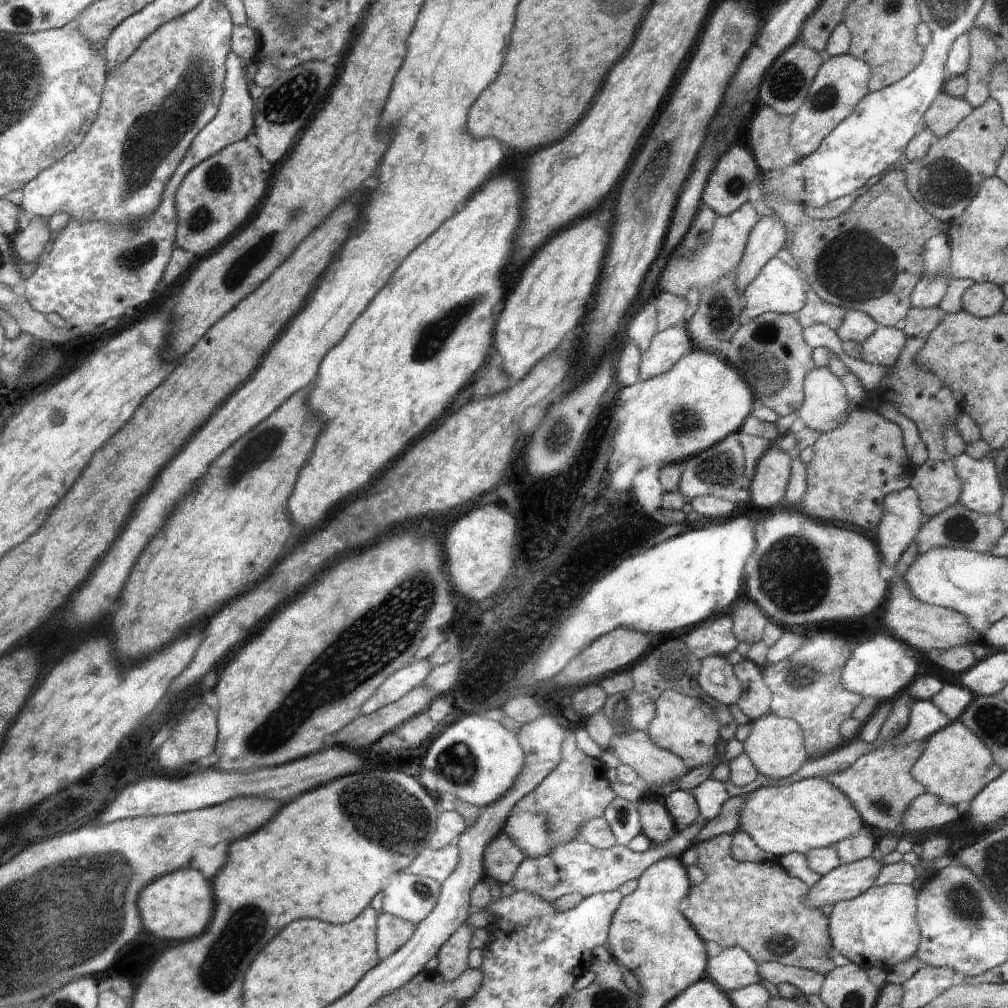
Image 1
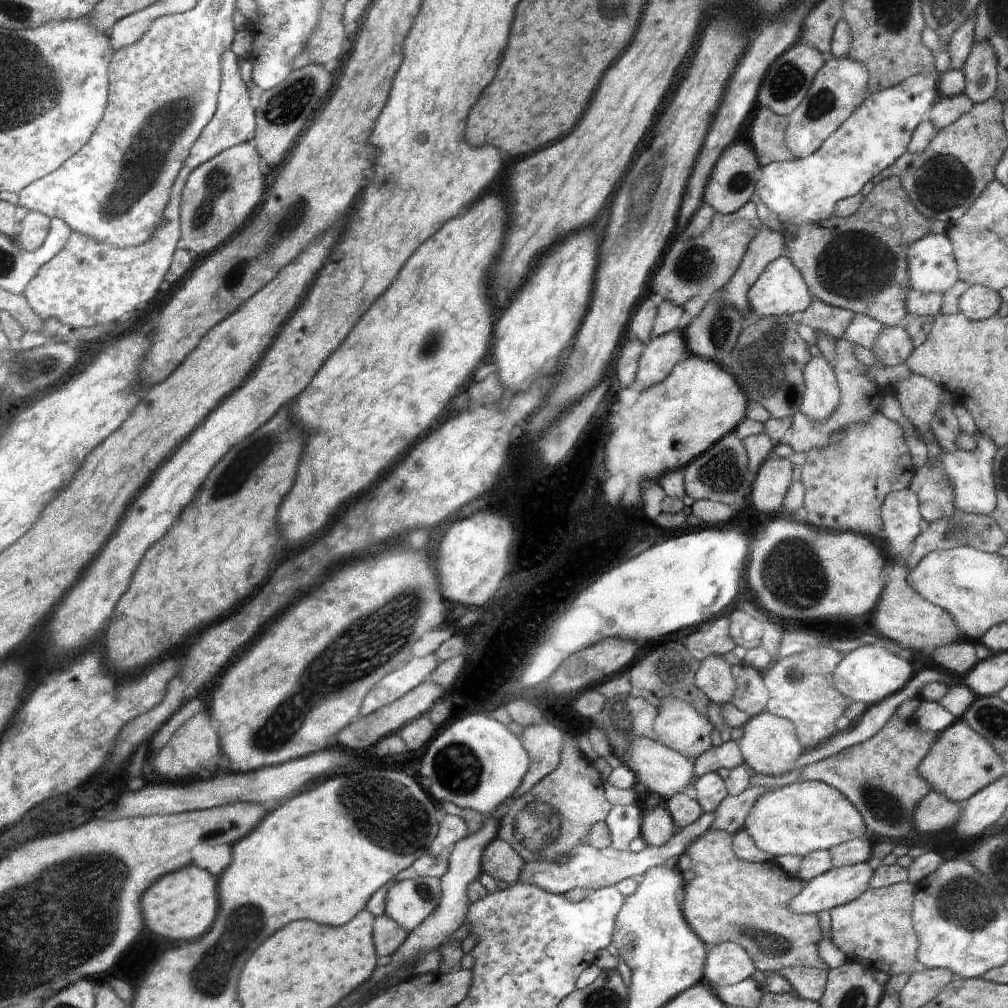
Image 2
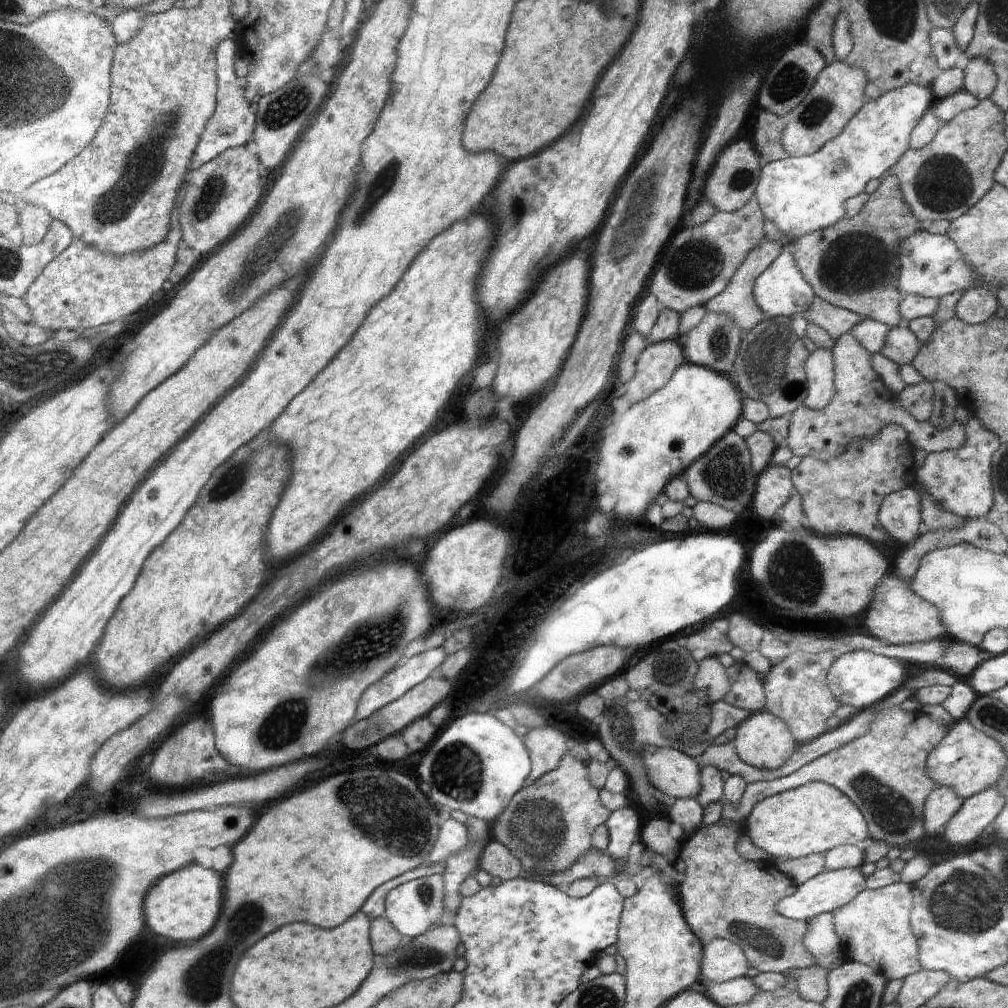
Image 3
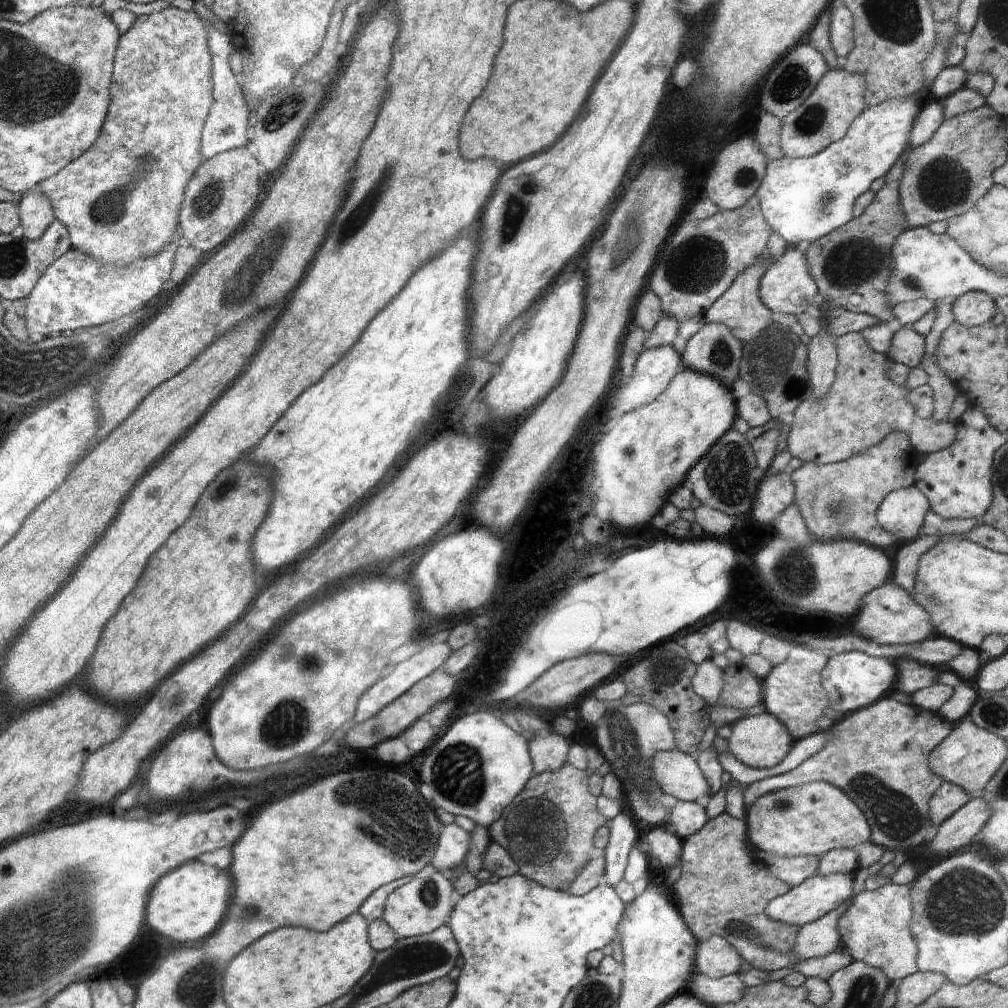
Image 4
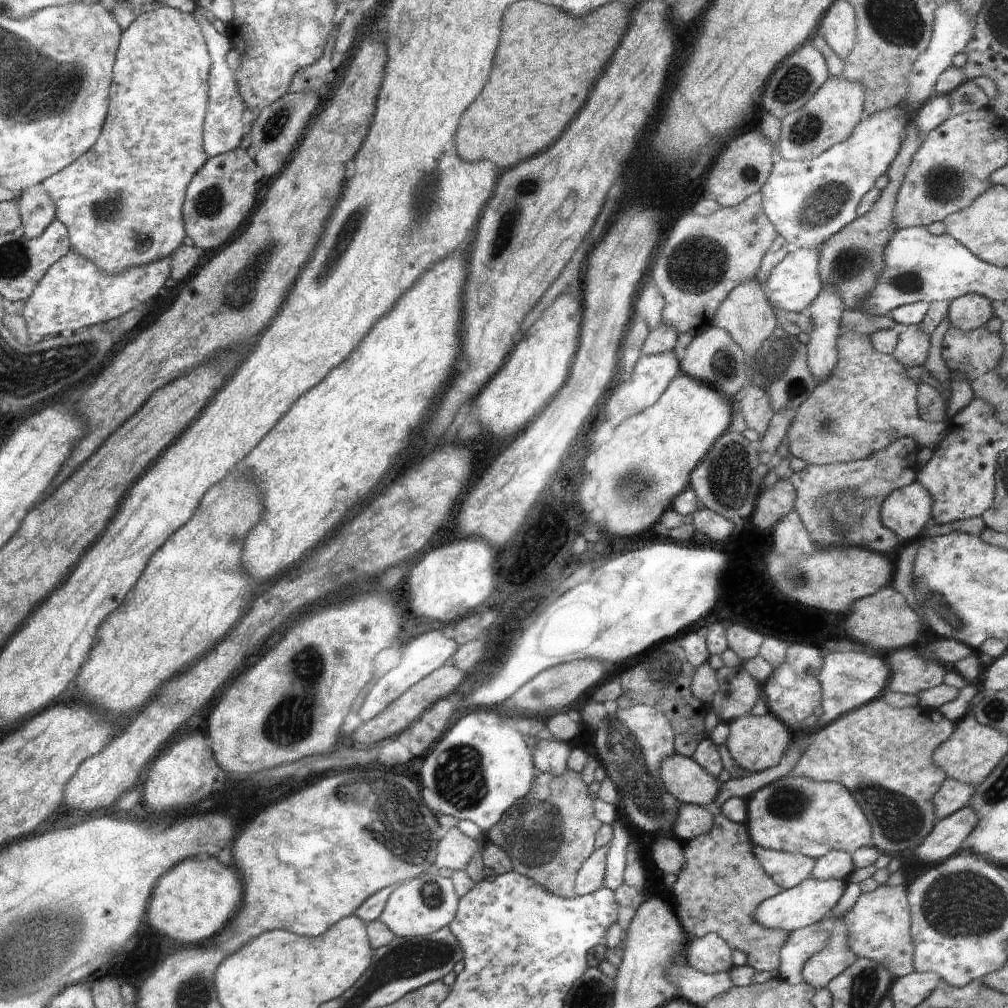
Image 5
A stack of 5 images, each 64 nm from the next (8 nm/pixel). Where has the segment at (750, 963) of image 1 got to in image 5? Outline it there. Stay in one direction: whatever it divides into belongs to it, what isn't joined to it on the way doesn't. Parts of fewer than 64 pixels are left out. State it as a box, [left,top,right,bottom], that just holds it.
[687,933,733,974]

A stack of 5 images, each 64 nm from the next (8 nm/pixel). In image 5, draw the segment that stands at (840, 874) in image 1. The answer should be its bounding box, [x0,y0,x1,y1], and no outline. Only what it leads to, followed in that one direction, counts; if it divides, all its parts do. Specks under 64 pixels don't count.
[756,876,846,933]

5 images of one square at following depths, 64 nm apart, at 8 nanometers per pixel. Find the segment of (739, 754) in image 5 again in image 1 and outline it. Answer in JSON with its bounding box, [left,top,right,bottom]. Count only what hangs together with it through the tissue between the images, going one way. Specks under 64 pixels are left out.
[742,716,809,781]

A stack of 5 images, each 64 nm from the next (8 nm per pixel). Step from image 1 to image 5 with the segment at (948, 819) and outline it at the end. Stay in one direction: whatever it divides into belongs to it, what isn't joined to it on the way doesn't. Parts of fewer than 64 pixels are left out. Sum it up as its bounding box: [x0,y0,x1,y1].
[933,777,976,820]

